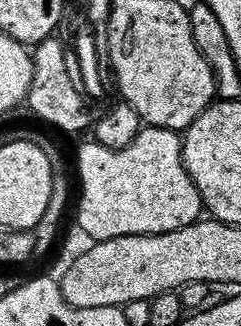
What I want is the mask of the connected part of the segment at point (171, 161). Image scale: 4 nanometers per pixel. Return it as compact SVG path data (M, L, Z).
M145 128L125 150L111 150L94 140L80 150L78 166L78 206L80 226L96 242L139 234L169 234L201 221L206 207L188 165L184 162L184 138L175 130Z

